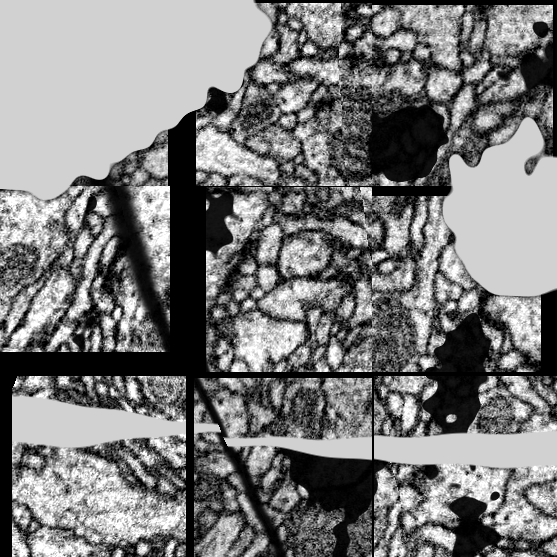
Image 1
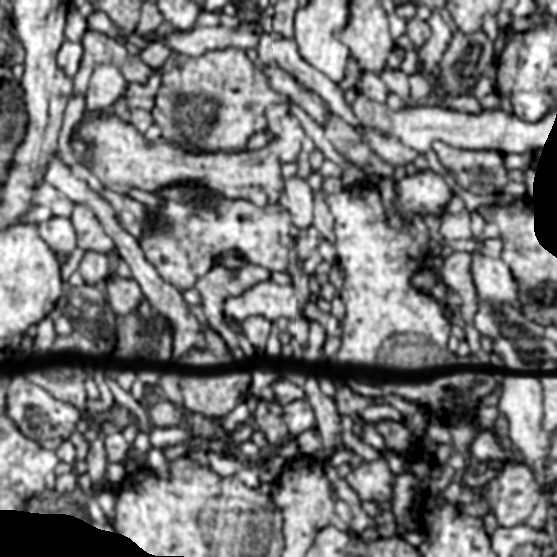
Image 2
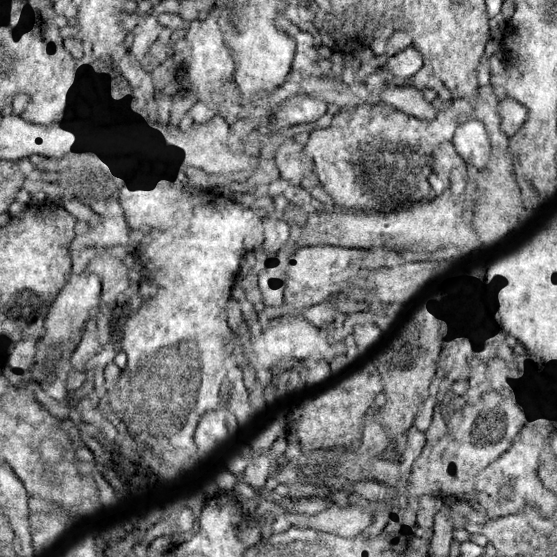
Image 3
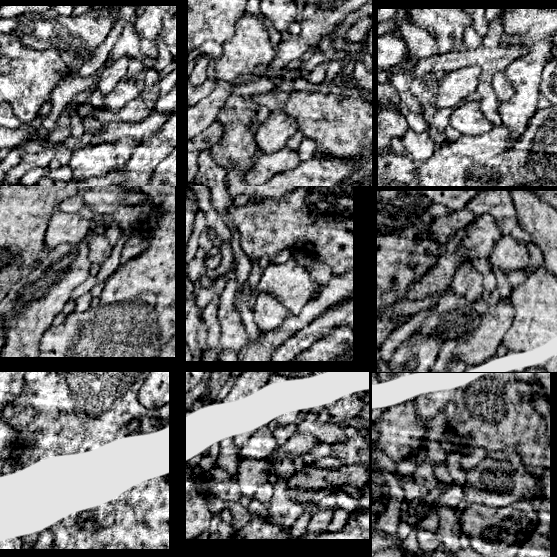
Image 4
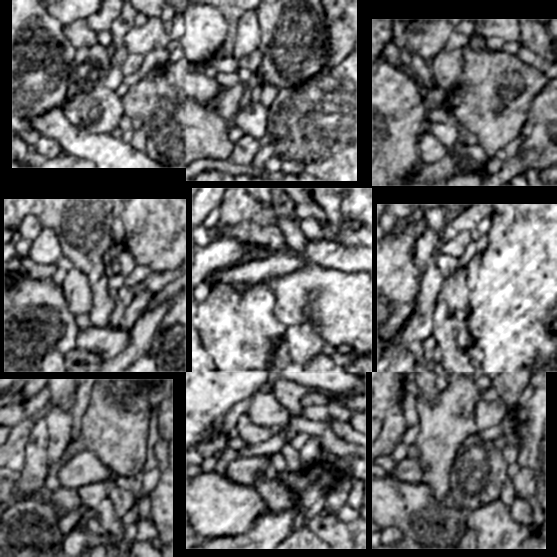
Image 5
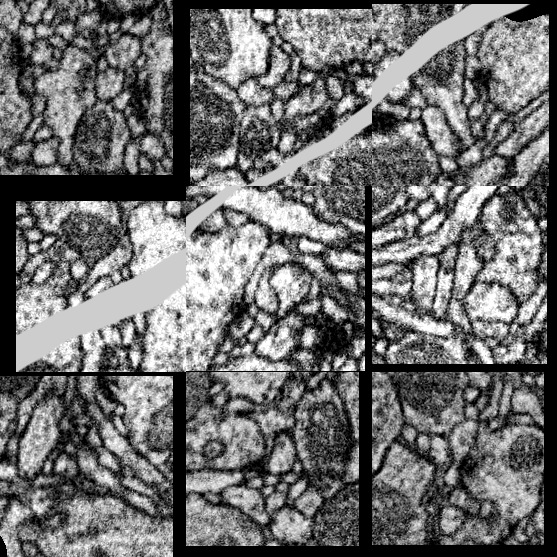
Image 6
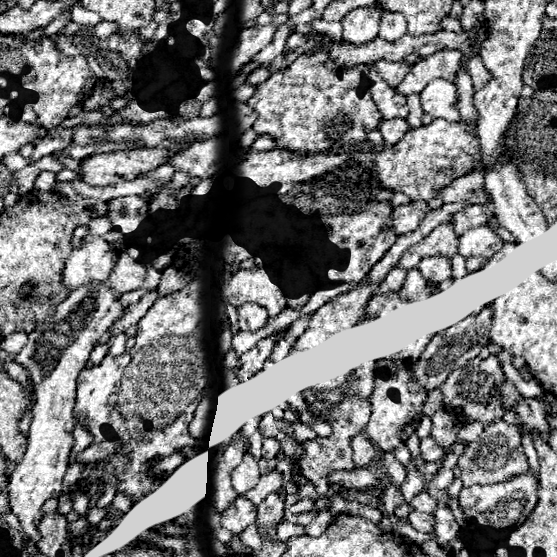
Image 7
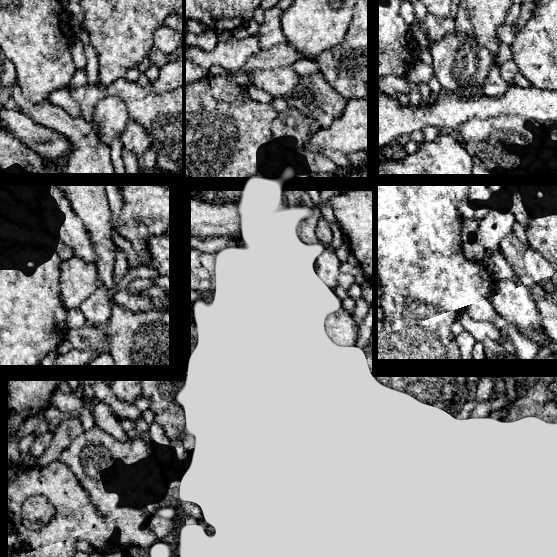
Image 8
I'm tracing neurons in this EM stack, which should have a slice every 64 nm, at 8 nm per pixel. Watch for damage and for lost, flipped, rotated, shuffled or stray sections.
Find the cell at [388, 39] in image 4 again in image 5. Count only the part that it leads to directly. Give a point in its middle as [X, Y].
[45, 250]

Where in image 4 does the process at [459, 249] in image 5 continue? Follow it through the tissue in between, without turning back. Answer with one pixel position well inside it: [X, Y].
[101, 250]

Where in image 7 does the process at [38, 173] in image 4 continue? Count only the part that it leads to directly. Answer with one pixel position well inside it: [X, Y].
[46, 181]

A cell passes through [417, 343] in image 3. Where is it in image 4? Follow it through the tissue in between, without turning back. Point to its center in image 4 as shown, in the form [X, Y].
[399, 434]

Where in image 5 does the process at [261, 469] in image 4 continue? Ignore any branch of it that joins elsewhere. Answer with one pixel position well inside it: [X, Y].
[253, 121]

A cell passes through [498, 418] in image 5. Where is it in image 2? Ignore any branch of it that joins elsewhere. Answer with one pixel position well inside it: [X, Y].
[417, 31]

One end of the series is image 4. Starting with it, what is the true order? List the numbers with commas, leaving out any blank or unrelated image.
4, 7, 2, 3, 8, 1, 6, 5

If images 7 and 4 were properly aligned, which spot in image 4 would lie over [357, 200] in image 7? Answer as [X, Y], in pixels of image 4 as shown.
[391, 212]

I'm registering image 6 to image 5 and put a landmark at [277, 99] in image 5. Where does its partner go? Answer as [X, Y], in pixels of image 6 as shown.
[317, 511]

